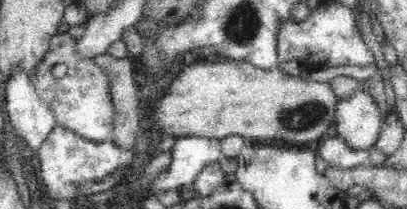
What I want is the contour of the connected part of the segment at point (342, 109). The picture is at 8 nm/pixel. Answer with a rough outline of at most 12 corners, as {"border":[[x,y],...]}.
{"border":[[367,89],[337,104],[339,135],[355,151],[380,137],[381,110]]}

